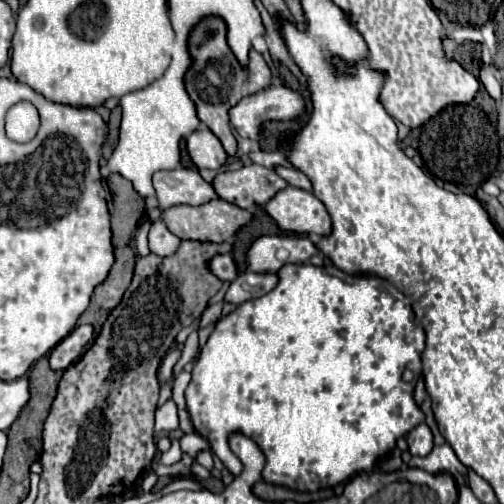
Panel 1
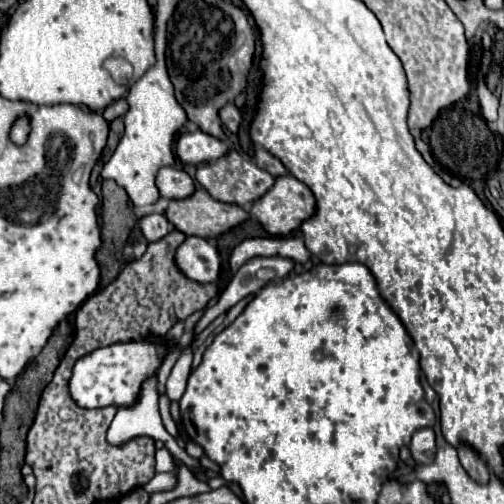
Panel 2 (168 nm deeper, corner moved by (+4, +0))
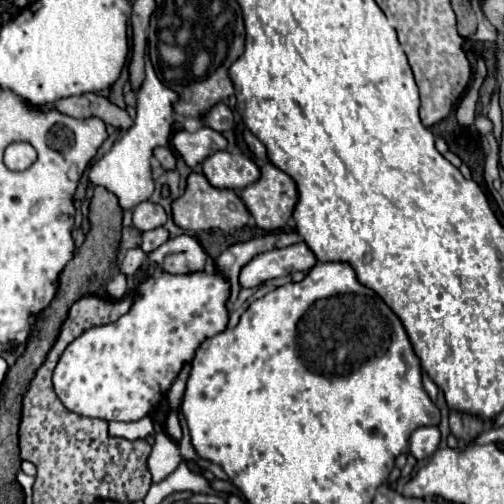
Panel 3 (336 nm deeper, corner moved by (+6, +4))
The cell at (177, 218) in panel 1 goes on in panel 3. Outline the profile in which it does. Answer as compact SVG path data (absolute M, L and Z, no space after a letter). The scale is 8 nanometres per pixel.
M191 174L187 180L185 194L173 202L173 220L179 228L187 232L201 232L201 230L211 230L211 228L219 228L223 232L241 230L247 224L249 216L251 214L247 206L243 204L243 200L239 198L235 190L215 188L209 184L209 180L203 174Z

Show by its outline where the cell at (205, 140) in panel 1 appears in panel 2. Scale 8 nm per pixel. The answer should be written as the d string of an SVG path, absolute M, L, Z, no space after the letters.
M201 130L183 132L177 140L177 156L183 164L209 164L227 154L227 144Z

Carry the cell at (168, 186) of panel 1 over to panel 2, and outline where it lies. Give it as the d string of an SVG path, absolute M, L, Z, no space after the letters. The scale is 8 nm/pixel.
M175 166L161 168L157 172L155 184L161 198L167 198L167 200L183 200L195 192L195 182L191 180L191 176L185 170L179 170Z

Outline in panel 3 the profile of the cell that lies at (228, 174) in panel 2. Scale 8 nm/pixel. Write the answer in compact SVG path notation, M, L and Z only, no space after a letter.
M215 152L203 162L203 174L217 188L241 190L259 178L259 168L243 154Z

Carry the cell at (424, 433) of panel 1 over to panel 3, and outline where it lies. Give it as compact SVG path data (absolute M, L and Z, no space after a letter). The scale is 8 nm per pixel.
M423 426L417 428L411 438L409 438L409 452L417 458L417 460L425 460L429 456L433 456L433 452L437 450L441 442L441 432L437 426Z

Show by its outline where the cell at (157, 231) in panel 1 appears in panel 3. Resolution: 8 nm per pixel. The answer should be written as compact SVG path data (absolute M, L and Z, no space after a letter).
M147 200L147 202L141 202L139 206L133 208L133 226L141 232L159 228L165 222L167 222L167 214L159 204L153 204Z

